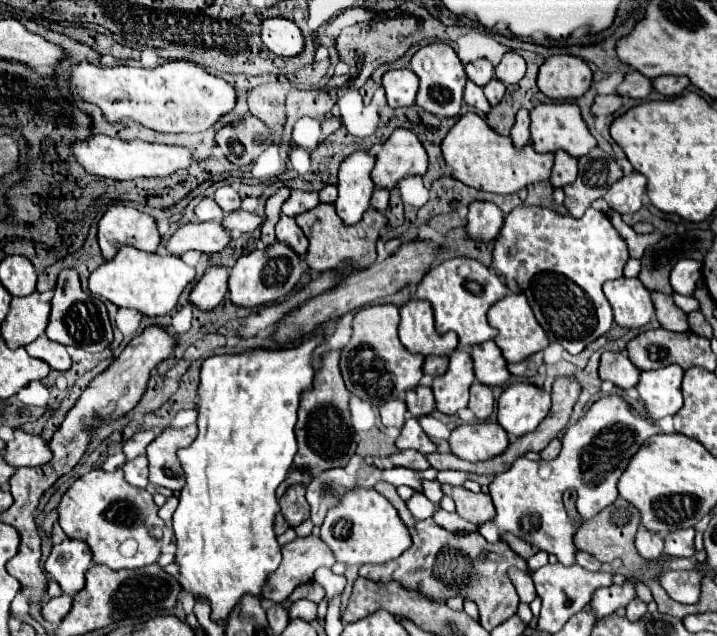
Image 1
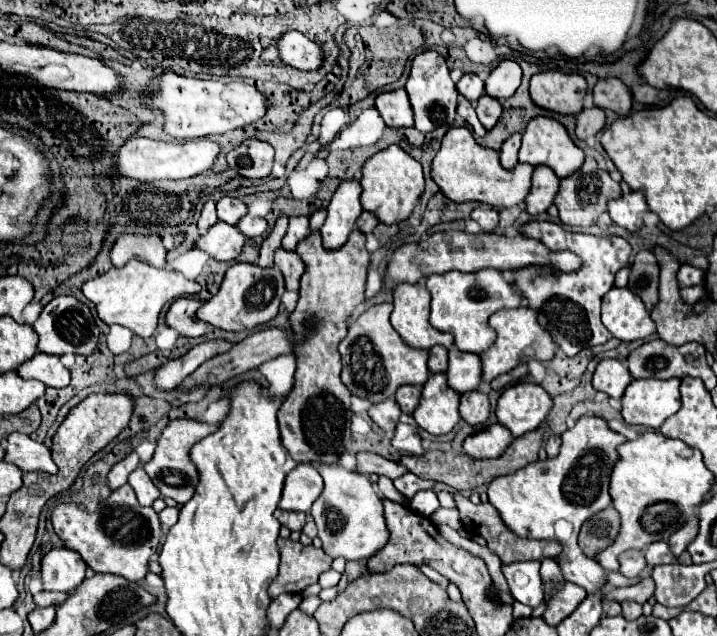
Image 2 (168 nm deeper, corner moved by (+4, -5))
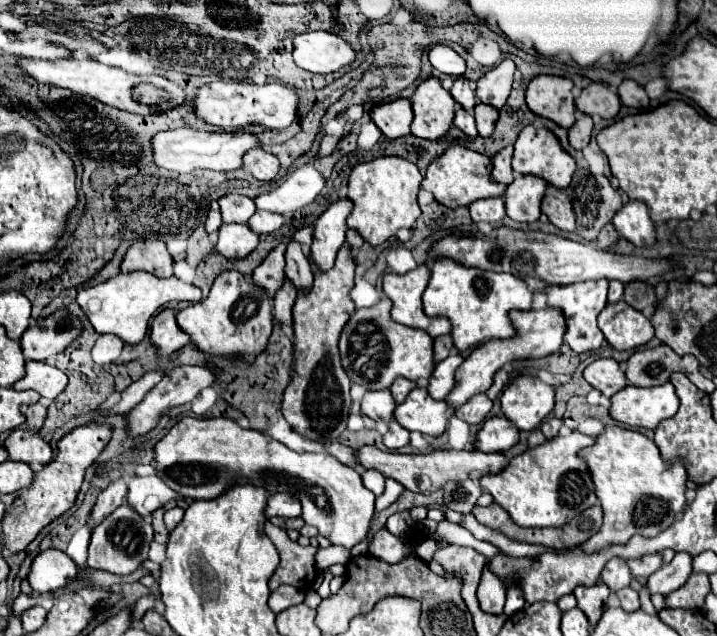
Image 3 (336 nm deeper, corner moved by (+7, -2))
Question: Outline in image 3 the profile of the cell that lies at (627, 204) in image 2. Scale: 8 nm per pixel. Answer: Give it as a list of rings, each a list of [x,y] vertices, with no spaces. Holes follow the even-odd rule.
[[[629,201],[613,217],[617,233],[637,247],[651,247],[657,241],[655,225],[649,217],[649,209],[643,201]]]

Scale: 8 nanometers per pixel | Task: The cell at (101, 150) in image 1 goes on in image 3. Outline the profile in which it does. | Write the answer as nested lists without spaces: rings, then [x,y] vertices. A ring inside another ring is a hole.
[[[195,127],[163,131],[163,133],[157,133],[157,137],[153,137],[155,163],[163,169],[177,171],[177,173],[191,173],[195,169],[235,171],[243,165],[243,155],[255,147],[261,147],[255,135],[207,131],[207,129],[195,129]]]

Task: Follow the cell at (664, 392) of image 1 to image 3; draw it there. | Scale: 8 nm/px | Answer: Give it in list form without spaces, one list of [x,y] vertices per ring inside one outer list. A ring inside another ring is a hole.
[[[671,383],[661,387],[627,385],[611,397],[609,415],[629,427],[655,429],[663,419],[677,413],[679,401]]]

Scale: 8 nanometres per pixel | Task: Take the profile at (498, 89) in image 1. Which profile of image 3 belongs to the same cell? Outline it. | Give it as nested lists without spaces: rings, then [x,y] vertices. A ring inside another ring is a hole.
[[[479,103],[475,107],[475,121],[477,121],[479,137],[491,137],[493,129],[495,129],[495,123],[497,123],[497,117],[499,117],[499,111],[491,109],[491,105]]]

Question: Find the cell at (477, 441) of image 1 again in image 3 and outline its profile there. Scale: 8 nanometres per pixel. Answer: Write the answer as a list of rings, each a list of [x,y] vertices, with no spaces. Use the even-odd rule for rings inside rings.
[[[491,417],[477,433],[477,449],[483,453],[501,453],[517,445],[519,429],[505,417]]]

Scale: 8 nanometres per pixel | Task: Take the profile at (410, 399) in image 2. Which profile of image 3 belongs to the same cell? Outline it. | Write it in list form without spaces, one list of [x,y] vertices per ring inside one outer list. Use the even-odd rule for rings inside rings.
[[[397,379],[393,385],[391,385],[391,393],[393,393],[393,399],[397,401],[397,403],[401,403],[401,399],[405,399],[407,395],[409,395],[409,391],[411,389],[415,389],[417,387],[417,383],[415,381],[409,381],[409,379]]]

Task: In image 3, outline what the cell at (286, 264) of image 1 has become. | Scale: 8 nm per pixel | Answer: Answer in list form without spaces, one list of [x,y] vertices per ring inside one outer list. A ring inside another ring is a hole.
[[[221,273],[215,279],[207,299],[189,305],[177,313],[177,325],[191,337],[191,343],[207,355],[235,357],[245,363],[253,363],[259,353],[267,347],[267,339],[273,329],[271,301],[265,291],[257,289],[241,273]]]

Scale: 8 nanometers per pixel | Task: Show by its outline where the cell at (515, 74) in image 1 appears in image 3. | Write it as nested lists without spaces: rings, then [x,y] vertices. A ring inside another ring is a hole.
[[[505,59],[501,65],[493,67],[477,81],[477,89],[475,89],[477,99],[485,105],[501,109],[509,97],[513,75],[515,75],[515,63],[511,59]]]

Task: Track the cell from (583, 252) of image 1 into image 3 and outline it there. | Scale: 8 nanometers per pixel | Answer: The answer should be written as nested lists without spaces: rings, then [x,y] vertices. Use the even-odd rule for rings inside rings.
[[[585,281],[585,283],[573,283],[565,287],[547,287],[545,289],[549,295],[549,305],[561,307],[567,319],[567,333],[565,333],[565,343],[575,351],[575,353],[585,353],[585,351],[595,351],[603,343],[603,333],[597,327],[597,317],[607,305],[607,281]]]

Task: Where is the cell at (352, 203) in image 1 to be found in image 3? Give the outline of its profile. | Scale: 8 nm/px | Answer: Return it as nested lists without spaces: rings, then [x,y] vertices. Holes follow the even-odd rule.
[[[339,199],[315,221],[313,243],[307,253],[315,269],[327,271],[333,267],[335,255],[345,243],[345,233],[347,233],[345,219],[349,217],[351,207],[353,203],[349,199]]]

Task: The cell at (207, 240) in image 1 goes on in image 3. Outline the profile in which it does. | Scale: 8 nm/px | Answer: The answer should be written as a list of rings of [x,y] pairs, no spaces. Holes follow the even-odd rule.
[[[221,225],[217,251],[229,259],[247,257],[259,243],[259,235],[249,225]]]

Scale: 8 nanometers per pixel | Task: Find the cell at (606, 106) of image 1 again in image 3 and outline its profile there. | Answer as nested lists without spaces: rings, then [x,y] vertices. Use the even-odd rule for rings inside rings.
[[[577,113],[575,125],[569,129],[569,145],[573,149],[587,147],[591,139],[591,129],[593,129],[593,119],[585,113]]]

